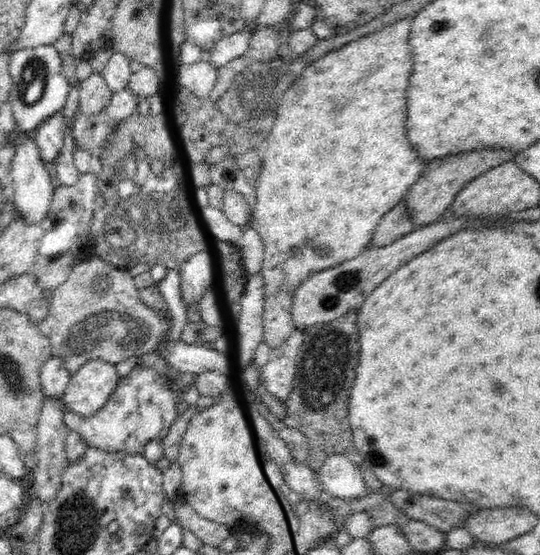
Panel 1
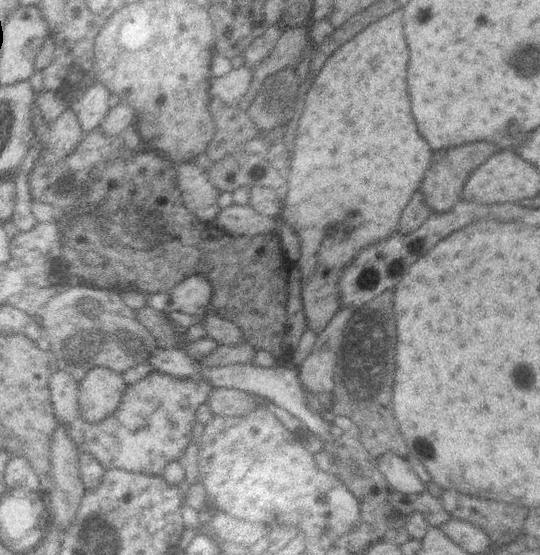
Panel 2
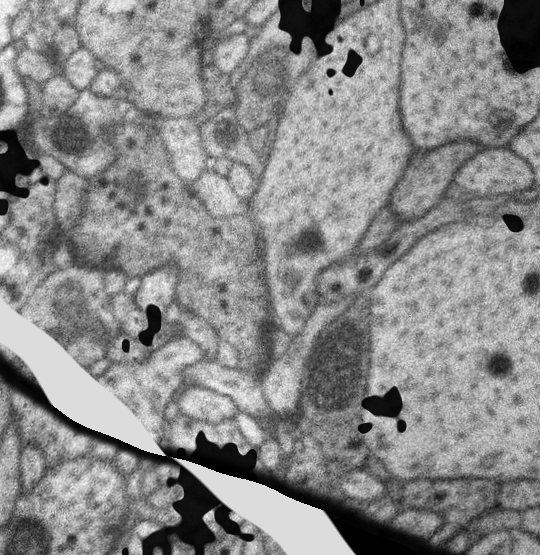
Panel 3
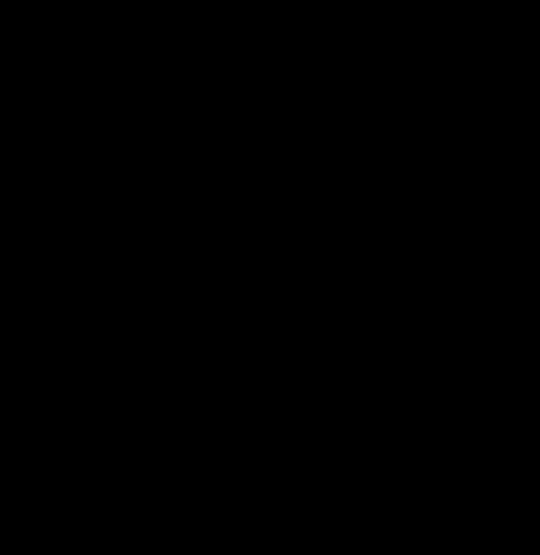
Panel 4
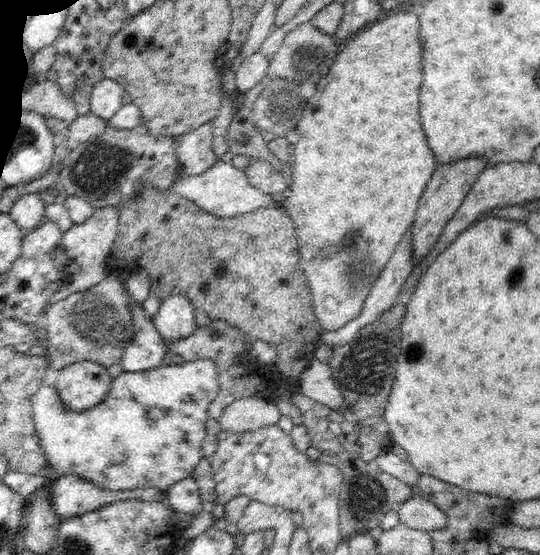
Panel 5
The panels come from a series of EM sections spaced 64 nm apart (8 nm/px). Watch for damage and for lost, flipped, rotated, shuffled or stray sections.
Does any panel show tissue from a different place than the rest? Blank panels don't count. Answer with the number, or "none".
none

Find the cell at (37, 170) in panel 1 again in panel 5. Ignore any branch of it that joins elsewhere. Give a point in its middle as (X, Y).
(5, 238)

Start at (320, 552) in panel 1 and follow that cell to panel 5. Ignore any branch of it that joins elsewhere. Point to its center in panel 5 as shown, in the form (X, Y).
(362, 548)

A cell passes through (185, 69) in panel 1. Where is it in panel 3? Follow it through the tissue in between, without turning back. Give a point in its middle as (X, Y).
(229, 53)

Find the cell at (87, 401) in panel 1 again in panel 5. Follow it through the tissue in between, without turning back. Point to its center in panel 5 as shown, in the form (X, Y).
(83, 385)

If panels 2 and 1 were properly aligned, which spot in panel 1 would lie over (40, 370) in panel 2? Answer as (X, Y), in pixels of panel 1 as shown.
(33, 361)

